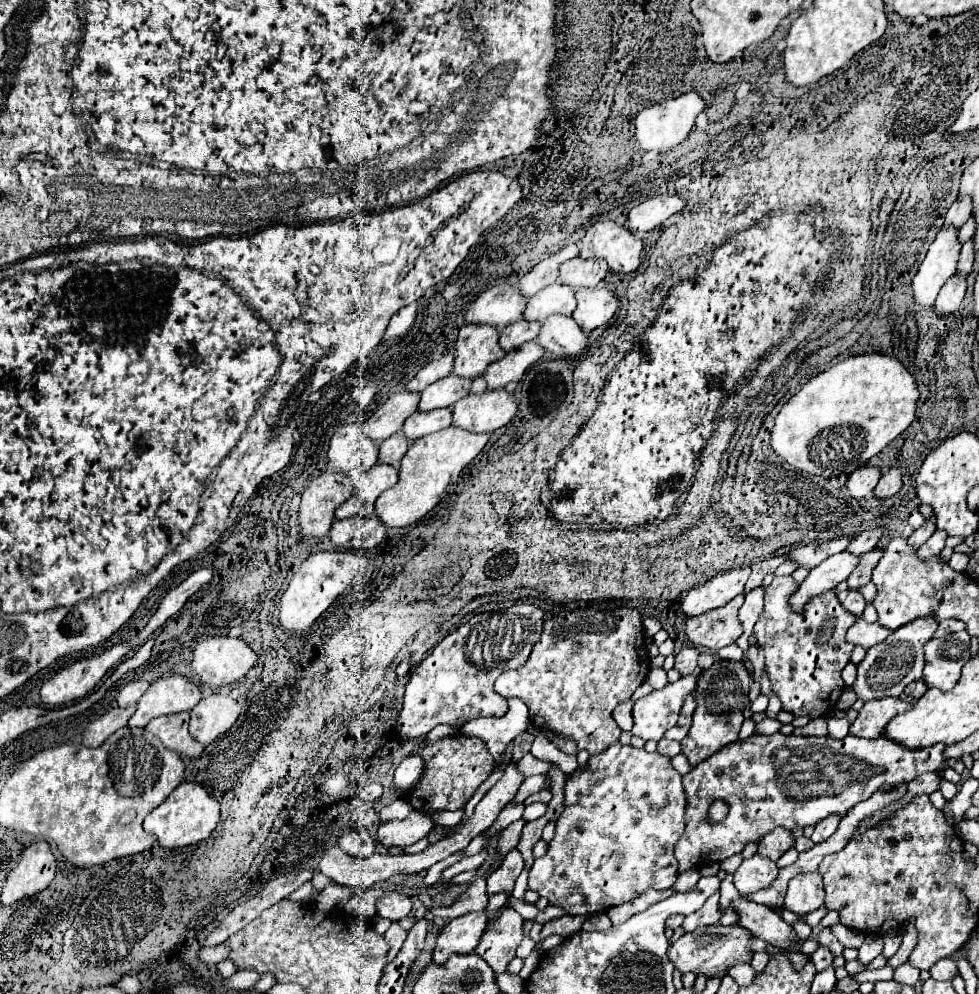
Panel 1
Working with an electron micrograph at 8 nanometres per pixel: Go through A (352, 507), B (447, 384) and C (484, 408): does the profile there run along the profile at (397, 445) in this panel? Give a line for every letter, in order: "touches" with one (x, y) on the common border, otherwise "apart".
A: touches (388, 464)
B: apart
C: apart

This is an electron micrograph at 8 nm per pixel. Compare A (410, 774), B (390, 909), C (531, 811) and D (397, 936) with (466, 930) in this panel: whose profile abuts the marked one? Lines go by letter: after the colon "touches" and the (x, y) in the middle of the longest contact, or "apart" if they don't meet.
A: apart
B: apart
C: apart
D: apart

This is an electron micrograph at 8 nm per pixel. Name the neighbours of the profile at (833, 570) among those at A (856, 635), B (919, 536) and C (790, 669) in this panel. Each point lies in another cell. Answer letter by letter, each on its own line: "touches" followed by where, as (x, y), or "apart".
A: apart
B: apart
C: touches (807, 601)

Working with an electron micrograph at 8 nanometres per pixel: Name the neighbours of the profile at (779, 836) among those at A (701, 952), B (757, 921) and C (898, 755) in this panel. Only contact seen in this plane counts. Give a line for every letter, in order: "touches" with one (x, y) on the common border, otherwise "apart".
A: apart
B: apart
C: touches (772, 830)

